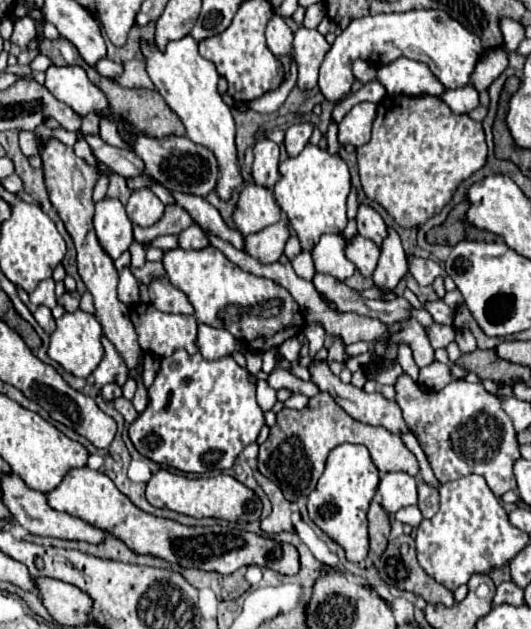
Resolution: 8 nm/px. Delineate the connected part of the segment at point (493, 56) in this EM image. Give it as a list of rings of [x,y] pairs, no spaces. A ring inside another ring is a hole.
[[[488,49],[482,59],[478,61],[474,75],[472,75],[472,85],[478,87],[478,91],[484,91],[490,87],[490,83],[508,67],[508,55],[504,49]]]

